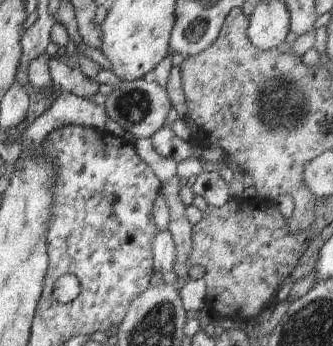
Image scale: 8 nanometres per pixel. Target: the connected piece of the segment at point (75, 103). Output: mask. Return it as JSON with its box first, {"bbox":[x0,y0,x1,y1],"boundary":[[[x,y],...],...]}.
{"bbox":[19,92,109,150],"boundary":[[[63,92],[52,106],[38,117],[27,129],[19,130],[25,150],[39,148],[46,137],[59,126],[81,126],[105,131],[109,117],[103,106],[98,106],[91,99]]]}

